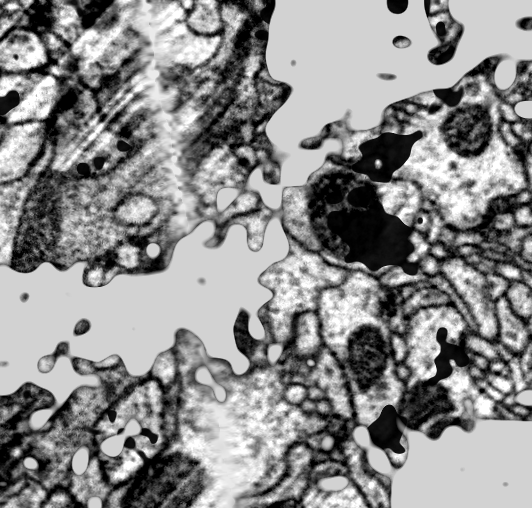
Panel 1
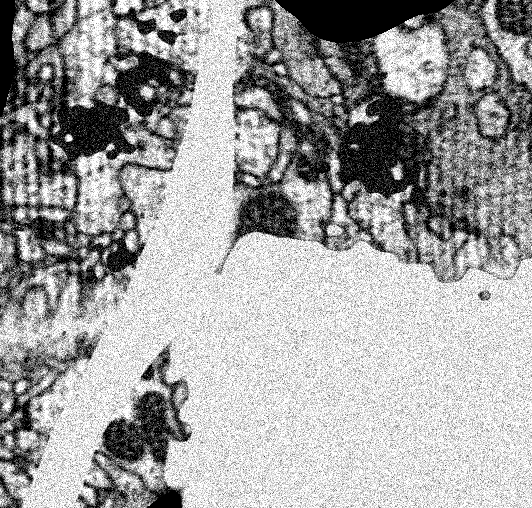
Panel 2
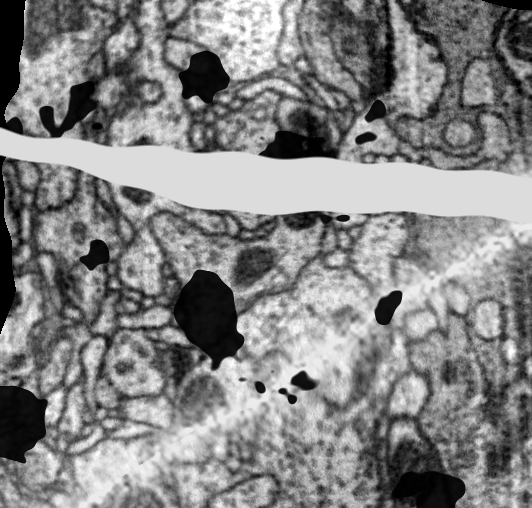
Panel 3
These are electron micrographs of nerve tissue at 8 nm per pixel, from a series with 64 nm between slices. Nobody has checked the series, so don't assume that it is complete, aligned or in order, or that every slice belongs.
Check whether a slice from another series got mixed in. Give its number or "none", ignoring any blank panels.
none

